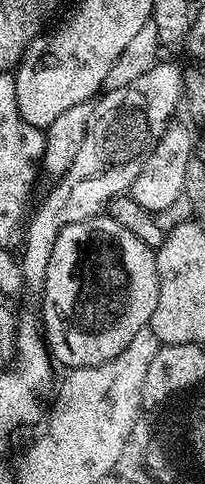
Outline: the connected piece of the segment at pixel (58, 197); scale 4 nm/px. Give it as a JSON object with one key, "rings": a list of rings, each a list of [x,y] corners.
{"rings":[[[158,61],[153,68],[147,70],[147,73],[143,73],[141,77],[136,78],[129,85],[106,90],[93,103],[93,116],[83,133],[83,145],[79,145],[79,153],[75,153],[75,161],[71,161],[71,169],[64,171],[58,178],[61,180],[46,193],[45,200],[38,207],[36,204],[28,216],[27,228],[23,233],[23,250],[19,255],[21,273],[25,278],[26,288],[44,288],[47,261],[51,257],[51,249],[55,247],[55,237],[59,235],[61,228],[75,221],[91,219],[94,215],[102,214],[103,208],[109,200],[116,195],[126,194],[132,188],[138,174],[138,163],[145,153],[145,148],[149,147],[150,132],[155,121],[167,116],[170,109],[182,106],[185,94],[182,68],[181,63]]]}

